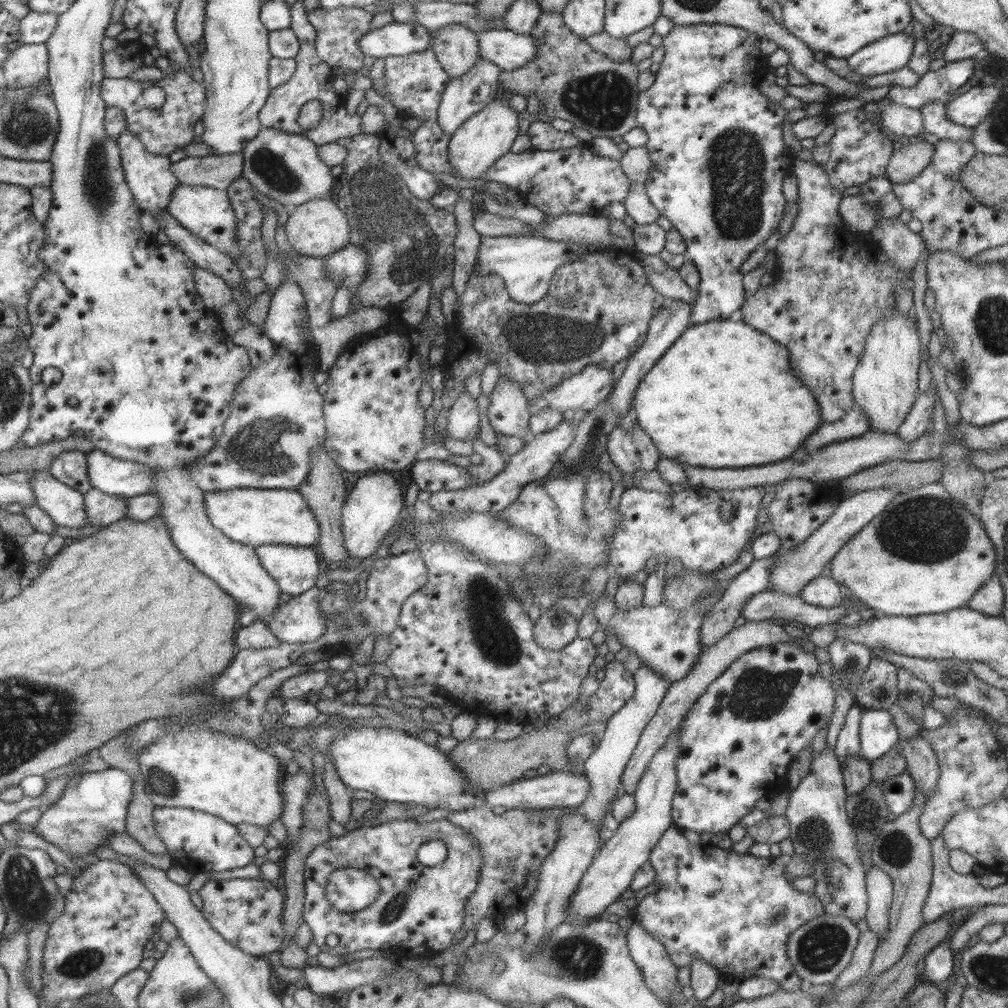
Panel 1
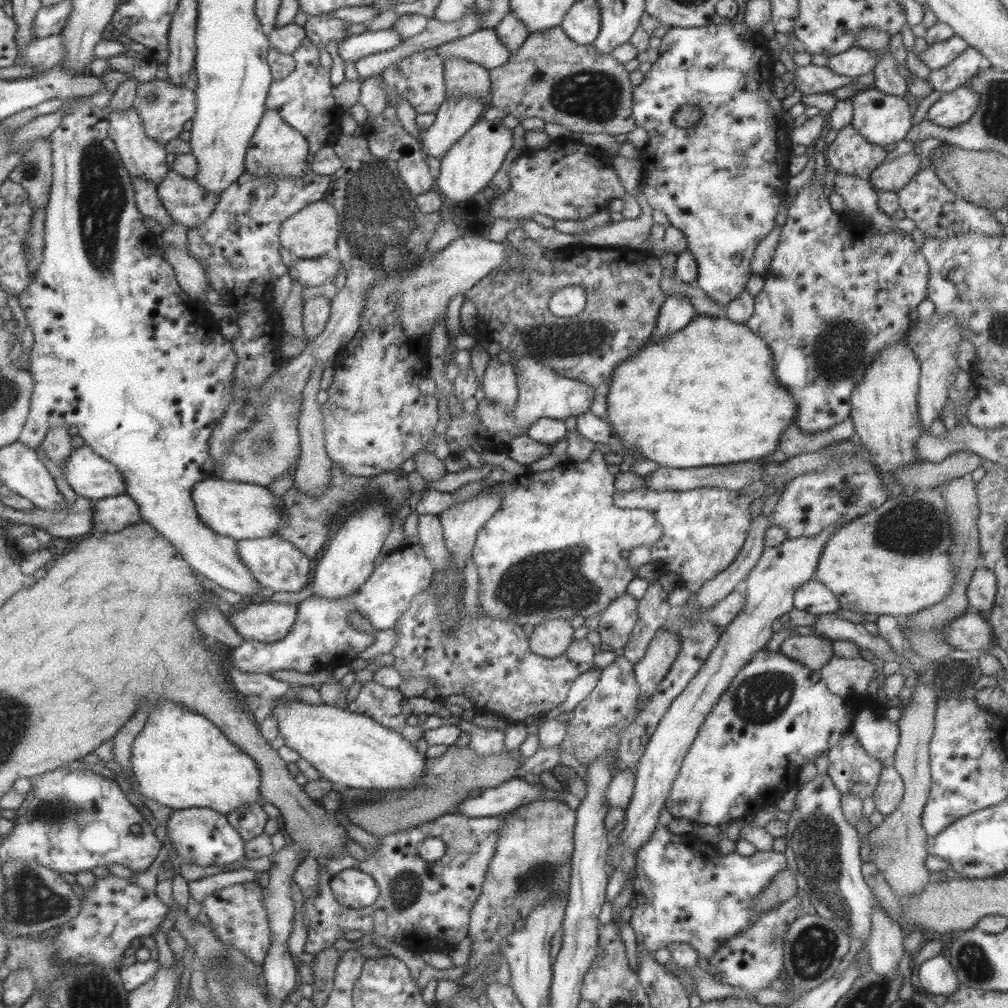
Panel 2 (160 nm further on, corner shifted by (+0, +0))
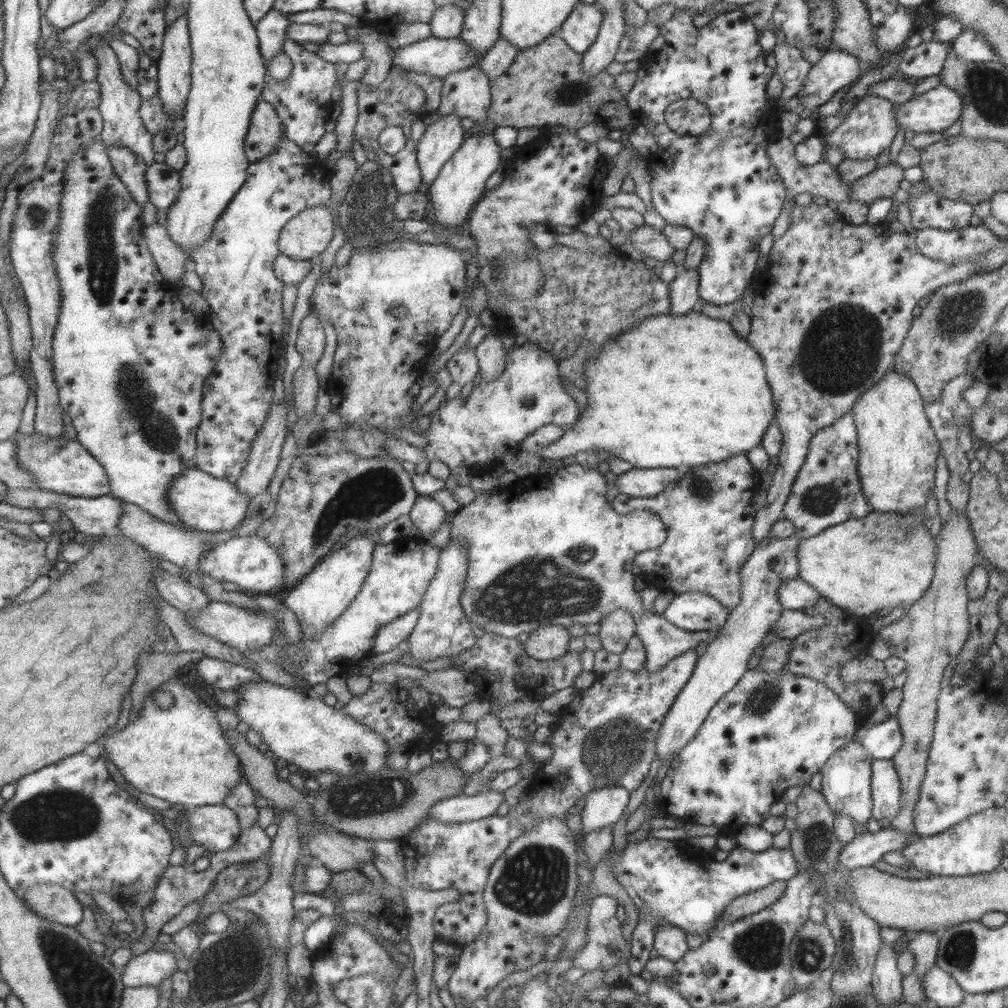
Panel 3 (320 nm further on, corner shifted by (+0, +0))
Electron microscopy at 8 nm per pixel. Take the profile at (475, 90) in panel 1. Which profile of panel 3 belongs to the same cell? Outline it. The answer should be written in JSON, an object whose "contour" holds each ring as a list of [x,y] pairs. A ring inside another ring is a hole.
{"contour":[[[443,115],[439,120],[426,127],[423,136],[415,145],[417,165],[421,171],[421,188],[433,183],[440,169],[463,142],[463,133],[459,125],[460,116]]]}

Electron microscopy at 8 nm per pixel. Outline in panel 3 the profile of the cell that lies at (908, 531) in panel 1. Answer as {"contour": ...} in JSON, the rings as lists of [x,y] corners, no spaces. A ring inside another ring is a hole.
{"contour":[[[914,508],[910,512],[901,514],[900,512],[875,512],[871,511],[865,516],[844,520],[839,524],[834,524],[833,526],[824,528],[821,532],[818,532],[816,535],[803,537],[798,540],[798,545],[795,549],[796,563],[798,568],[798,573],[796,574],[797,578],[801,579],[803,582],[806,582],[814,588],[821,597],[829,600],[835,606],[839,608],[844,608],[848,610],[852,615],[859,615],[867,617],[874,611],[888,612],[892,608],[904,608],[910,607],[912,602],[915,602],[923,591],[925,587],[929,584],[931,577],[933,576],[934,571],[934,562],[936,559],[936,550],[937,542],[936,537],[931,537],[929,535],[929,520],[925,518],[924,508]]]}

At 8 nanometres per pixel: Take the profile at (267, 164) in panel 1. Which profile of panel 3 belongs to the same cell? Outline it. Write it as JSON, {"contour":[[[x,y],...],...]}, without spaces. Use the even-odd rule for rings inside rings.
{"contour":[[[260,96],[253,107],[244,136],[244,153],[249,162],[267,156],[279,142],[283,129],[277,113],[271,104]]]}

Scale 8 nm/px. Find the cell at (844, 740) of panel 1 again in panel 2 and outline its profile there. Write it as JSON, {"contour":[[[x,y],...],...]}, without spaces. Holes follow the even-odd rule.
{"contour":[[[845,732],[839,742],[828,749],[826,752],[828,767],[824,777],[831,780],[833,787],[841,795],[853,795],[861,800],[873,795],[879,774],[881,774],[882,763],[869,756],[859,744],[857,737],[852,732]]]}

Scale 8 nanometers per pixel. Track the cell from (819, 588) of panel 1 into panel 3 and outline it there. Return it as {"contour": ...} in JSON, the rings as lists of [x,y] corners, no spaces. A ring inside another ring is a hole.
{"contour":[[[799,578],[782,580],[777,586],[778,603],[783,609],[801,610],[809,608],[820,594]]]}

